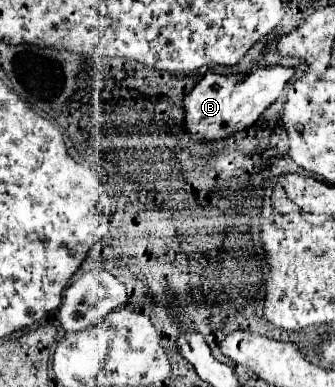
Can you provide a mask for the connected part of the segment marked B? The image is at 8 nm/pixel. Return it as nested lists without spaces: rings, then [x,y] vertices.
[[[281,64],[255,66],[245,74],[217,74],[209,70],[197,86],[185,96],[185,128],[201,140],[225,138],[237,130],[253,126],[259,116],[281,96],[285,84],[291,80],[293,68]]]

